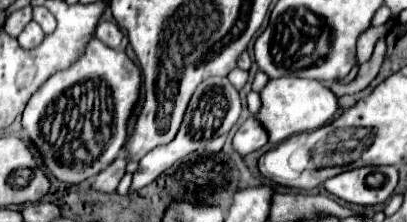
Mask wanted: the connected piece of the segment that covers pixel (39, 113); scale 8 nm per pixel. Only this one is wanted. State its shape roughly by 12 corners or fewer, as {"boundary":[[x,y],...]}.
{"boundary":[[92,39],[22,129],[76,185],[122,151],[140,69]]}

